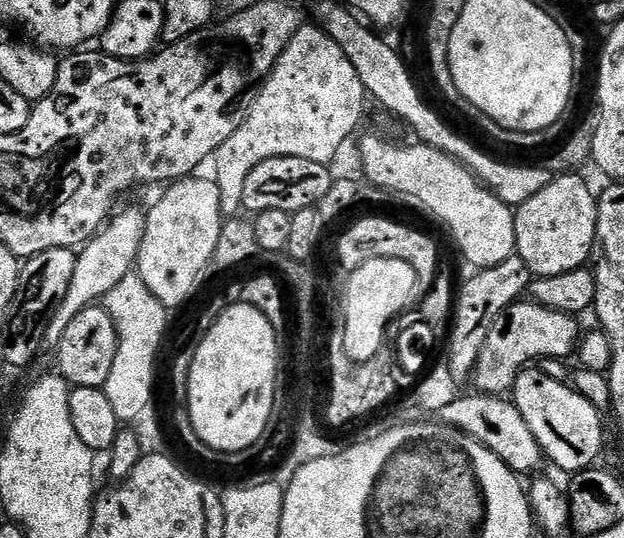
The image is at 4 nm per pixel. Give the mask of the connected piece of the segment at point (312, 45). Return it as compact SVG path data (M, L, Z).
M314 26L300 27L291 38L287 48L275 62L275 68L252 98L251 107L237 133L233 133L233 137L229 137L229 141L225 141L225 145L221 145L221 149L214 153L213 178L219 187L224 216L235 217L240 214L245 181L249 173L253 173L253 169L261 165L261 161L273 157L305 157L305 161L330 164L331 158L346 145L347 138L358 129L359 122L363 119L363 110L367 107L369 96L365 85L361 85L361 77L357 77L357 69L353 69L349 57L345 57L342 52L341 45L337 45L337 41L323 32L322 26Z

